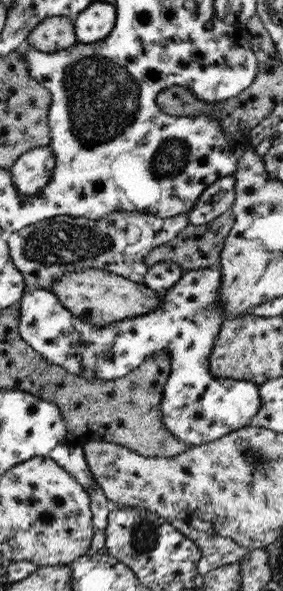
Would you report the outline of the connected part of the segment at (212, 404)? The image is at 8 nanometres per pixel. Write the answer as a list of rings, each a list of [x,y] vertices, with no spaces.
[[[218,266],[192,270],[184,273],[173,287],[157,291],[161,298],[161,305],[157,309],[139,317],[125,318],[98,327],[75,317],[50,289],[25,285],[24,294],[19,300],[22,310],[19,333],[50,364],[57,364],[70,374],[88,379],[116,380],[138,368],[152,355],[166,354],[171,371],[163,388],[160,404],[163,427],[180,442],[189,444],[190,447],[200,446],[253,424],[261,405],[259,385],[252,381],[216,377],[209,369],[209,358],[224,320],[221,300],[217,296],[220,288],[221,273]]]

